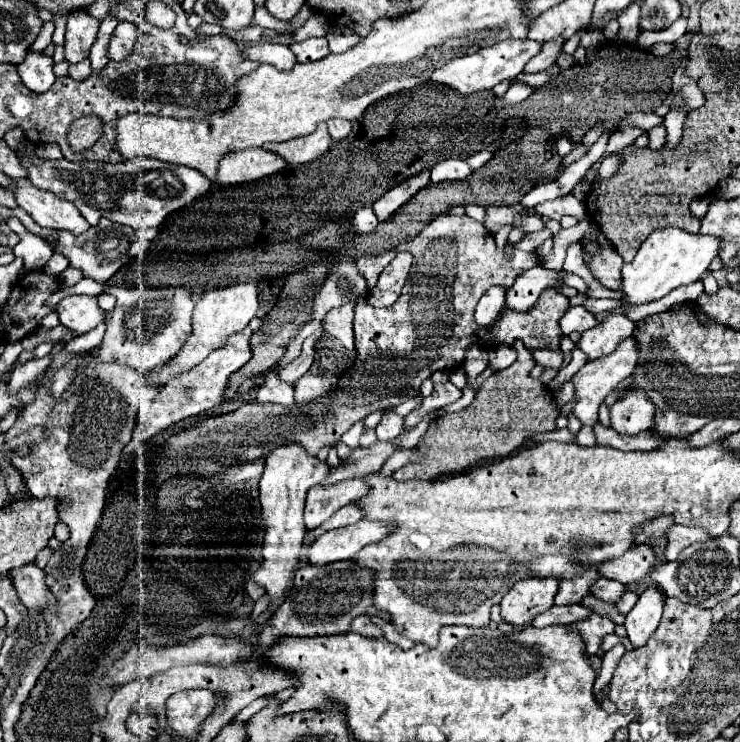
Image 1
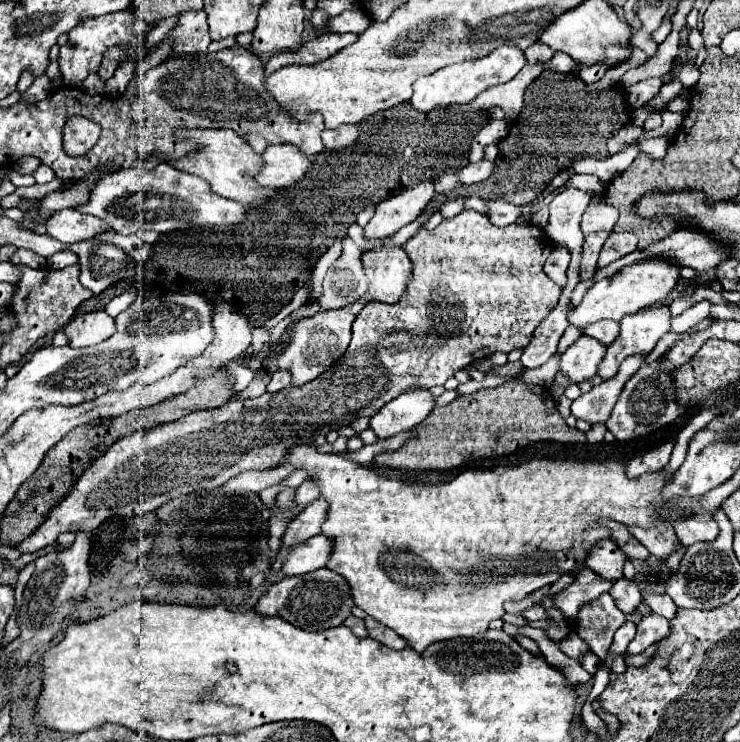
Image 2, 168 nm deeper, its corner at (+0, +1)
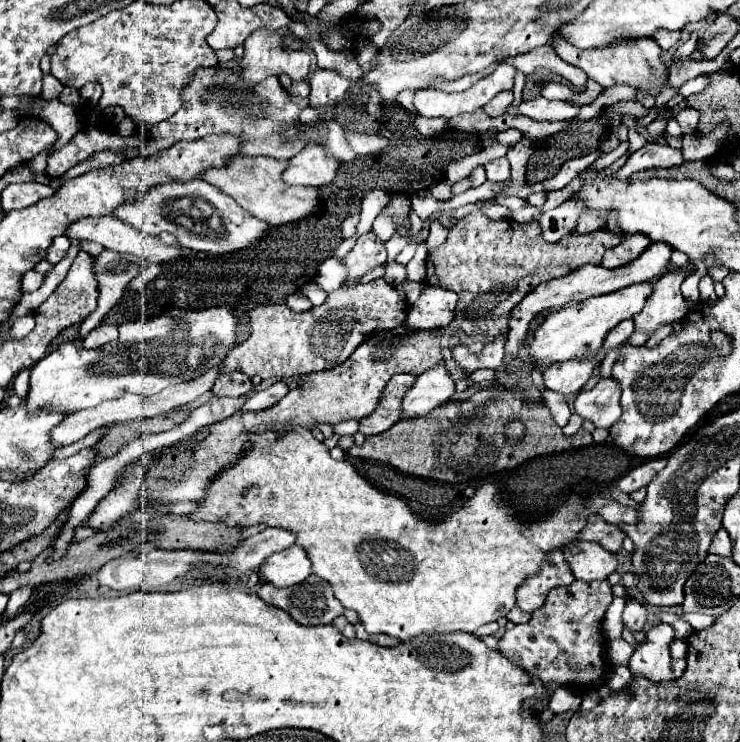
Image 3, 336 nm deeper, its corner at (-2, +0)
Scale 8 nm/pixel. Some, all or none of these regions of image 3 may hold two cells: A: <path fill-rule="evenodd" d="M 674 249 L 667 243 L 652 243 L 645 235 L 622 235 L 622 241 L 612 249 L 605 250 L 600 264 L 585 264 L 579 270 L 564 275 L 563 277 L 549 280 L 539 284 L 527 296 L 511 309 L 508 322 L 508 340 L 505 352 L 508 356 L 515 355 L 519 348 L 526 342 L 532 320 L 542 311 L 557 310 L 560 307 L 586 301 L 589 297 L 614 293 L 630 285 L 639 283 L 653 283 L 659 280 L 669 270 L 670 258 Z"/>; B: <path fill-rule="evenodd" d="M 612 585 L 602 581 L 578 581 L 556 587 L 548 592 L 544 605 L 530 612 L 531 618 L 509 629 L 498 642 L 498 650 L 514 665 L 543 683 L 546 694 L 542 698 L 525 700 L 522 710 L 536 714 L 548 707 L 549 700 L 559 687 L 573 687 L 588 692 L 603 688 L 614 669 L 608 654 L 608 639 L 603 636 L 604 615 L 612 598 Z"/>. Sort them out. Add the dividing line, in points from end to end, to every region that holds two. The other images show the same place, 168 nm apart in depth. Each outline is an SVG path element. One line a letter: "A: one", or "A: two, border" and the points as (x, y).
A: two, border (650, 243), (646, 249), (627, 264), (614, 268), (607, 268), (599, 264)
B: one

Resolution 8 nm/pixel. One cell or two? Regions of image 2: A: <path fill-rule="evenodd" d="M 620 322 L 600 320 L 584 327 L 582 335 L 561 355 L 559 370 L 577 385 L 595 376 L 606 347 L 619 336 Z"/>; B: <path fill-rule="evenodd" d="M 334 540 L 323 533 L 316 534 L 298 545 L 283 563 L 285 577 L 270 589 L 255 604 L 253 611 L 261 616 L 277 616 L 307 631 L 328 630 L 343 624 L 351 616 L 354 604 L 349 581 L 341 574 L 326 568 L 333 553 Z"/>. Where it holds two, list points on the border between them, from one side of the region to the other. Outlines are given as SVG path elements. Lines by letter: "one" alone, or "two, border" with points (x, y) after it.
A: two, border (582, 335), (585, 334), (596, 338), (606, 346)
B: two, border (325, 567), (323, 566), (300, 575), (286, 575)

